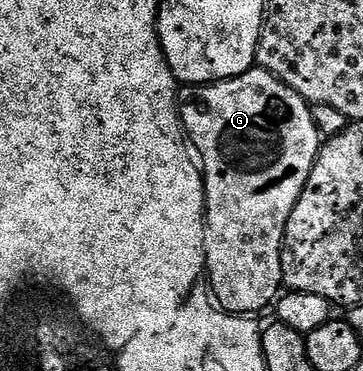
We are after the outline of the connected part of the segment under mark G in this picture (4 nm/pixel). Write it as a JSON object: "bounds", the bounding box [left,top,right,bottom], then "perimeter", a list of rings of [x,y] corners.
{"bounds":[179,67,322,315],"perimeter":[[[259,67],[247,69],[242,75],[231,77],[225,81],[214,81],[210,85],[199,86],[193,93],[196,94],[185,105],[183,102],[179,106],[180,124],[204,174],[204,207],[206,210],[204,262],[208,280],[210,279],[212,283],[217,303],[228,312],[228,315],[260,315],[256,313],[262,312],[268,304],[269,308],[281,296],[284,276],[282,275],[280,253],[284,249],[286,223],[310,179],[310,171],[314,167],[316,157],[320,154],[322,134],[316,127],[316,121],[312,118],[312,109],[308,102],[303,101],[289,85],[284,84],[273,73],[267,73]]]}

